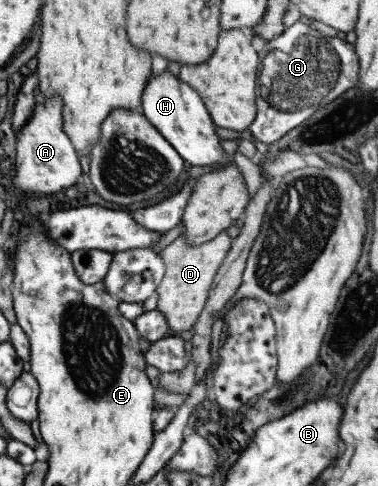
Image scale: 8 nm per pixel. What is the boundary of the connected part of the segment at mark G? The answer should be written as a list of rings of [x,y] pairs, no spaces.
[[[300,20],[264,42],[265,58],[259,58],[257,115],[248,126],[250,139],[266,145],[280,140],[291,128],[308,120],[321,106],[353,89],[359,80],[359,57],[352,43],[327,36]]]

